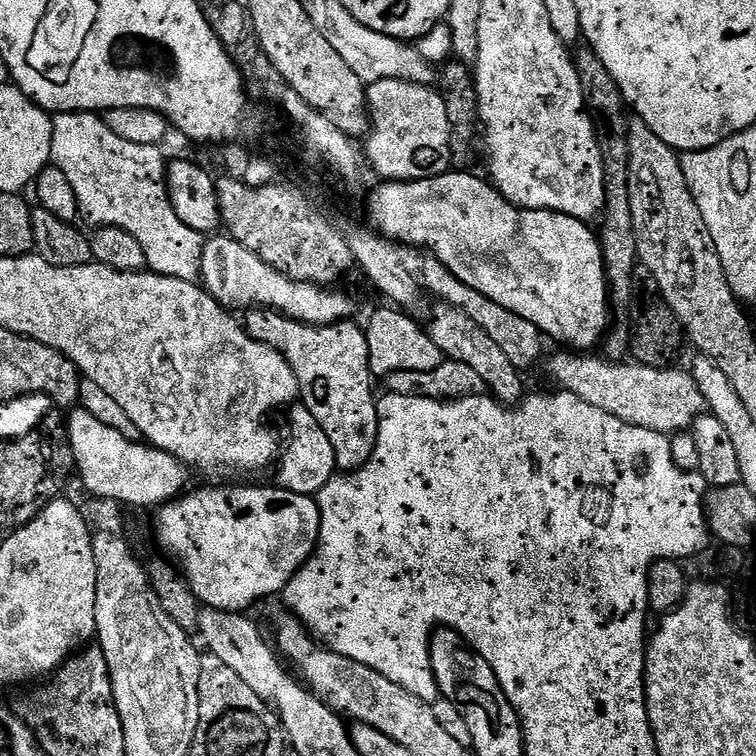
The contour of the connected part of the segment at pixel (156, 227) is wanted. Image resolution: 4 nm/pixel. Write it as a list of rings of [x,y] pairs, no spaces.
[[[61,112],[52,125],[51,163],[66,174],[67,181],[77,195],[79,215],[91,226],[111,226],[126,230],[138,238],[138,246],[146,253],[146,262],[151,271],[159,276],[199,281],[200,259],[204,249],[205,237],[198,230],[190,230],[174,214],[174,206],[168,198],[166,183],[166,160],[160,157],[157,146],[137,146],[126,142],[106,126],[106,122],[95,112]]]

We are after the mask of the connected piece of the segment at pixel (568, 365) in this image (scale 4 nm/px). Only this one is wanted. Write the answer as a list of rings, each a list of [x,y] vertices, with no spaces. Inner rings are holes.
[[[568,350],[560,353],[548,364],[548,372],[560,383],[565,392],[606,410],[614,418],[627,424],[642,426],[646,430],[673,434],[691,429],[693,420],[703,416],[706,405],[698,382],[691,371],[679,372],[679,367],[648,368],[635,362],[613,362],[607,358],[595,360],[592,354],[573,354]],[[629,363],[629,364],[628,364]]]

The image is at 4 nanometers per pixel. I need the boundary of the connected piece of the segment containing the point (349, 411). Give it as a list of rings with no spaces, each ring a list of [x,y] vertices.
[[[259,306],[245,311],[242,323],[252,340],[278,350],[290,362],[290,370],[298,378],[299,399],[314,414],[318,426],[326,430],[326,438],[334,446],[337,469],[344,474],[359,470],[374,454],[378,438],[378,396],[372,393],[374,377],[368,365],[365,329],[356,322],[316,328]]]

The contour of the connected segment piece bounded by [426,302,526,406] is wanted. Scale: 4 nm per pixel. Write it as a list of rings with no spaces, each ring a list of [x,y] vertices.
[[[443,302],[435,306],[437,308],[432,312],[432,321],[426,324],[427,334],[434,346],[438,346],[438,350],[442,350],[447,359],[469,364],[482,377],[485,389],[501,404],[519,405],[526,396],[524,380],[520,377],[523,376],[521,369],[516,368],[510,358],[506,358],[506,353],[497,346],[494,338],[490,338],[490,334],[486,334],[486,330],[482,330],[482,326],[478,326],[478,322],[470,318],[470,314]]]

